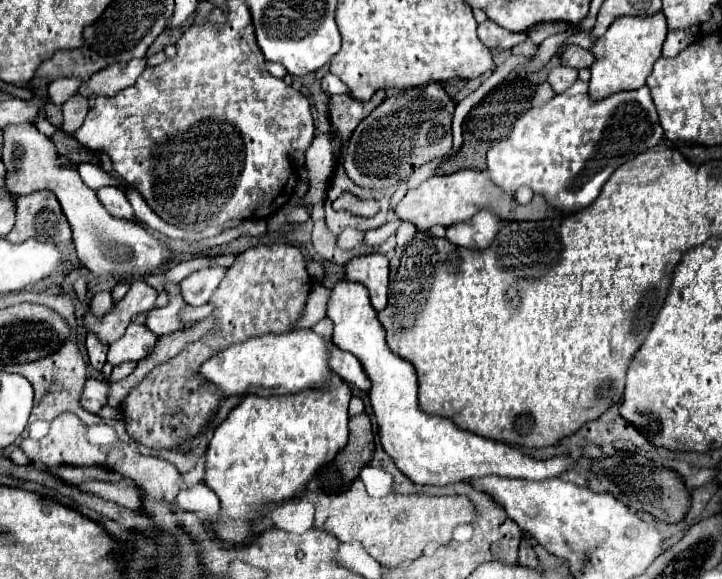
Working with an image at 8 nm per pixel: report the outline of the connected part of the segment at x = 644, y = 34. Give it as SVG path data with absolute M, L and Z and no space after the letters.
M660 14L638 18L638 16L620 16L612 22L602 38L596 38L590 52L596 56L592 64L590 78L590 98L600 100L620 90L638 90L646 84L646 78L652 72L654 62L662 56L662 44L666 40L666 18Z

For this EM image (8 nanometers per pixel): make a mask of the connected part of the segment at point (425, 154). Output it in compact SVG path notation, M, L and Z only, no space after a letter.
M426 84L386 98L352 132L344 150L346 174L364 188L386 188L408 178L422 164L452 150L454 102L440 84Z

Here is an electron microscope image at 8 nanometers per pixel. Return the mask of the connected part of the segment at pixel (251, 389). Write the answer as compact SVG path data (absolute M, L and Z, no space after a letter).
M292 330L284 334L264 334L232 344L230 348L208 358L198 374L214 384L224 398L228 396L286 396L298 394L308 388L322 388L330 378L328 366L328 342L306 330Z

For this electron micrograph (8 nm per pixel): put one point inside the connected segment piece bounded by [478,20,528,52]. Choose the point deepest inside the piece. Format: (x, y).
(496, 38)

